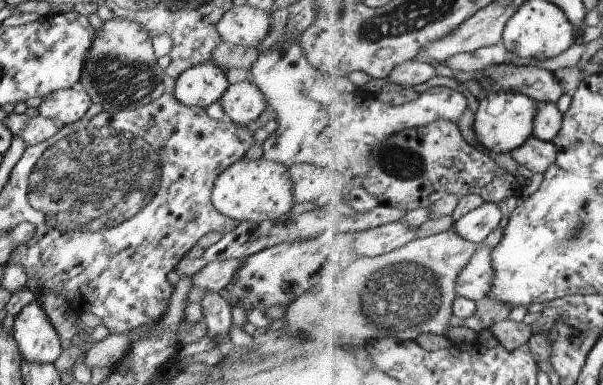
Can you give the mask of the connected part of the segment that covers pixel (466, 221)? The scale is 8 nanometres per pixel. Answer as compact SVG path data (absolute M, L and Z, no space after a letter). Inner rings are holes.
M486 201L460 217L454 223L454 230L464 238L482 243L493 230L502 225L502 222L504 222L504 214L498 204Z

